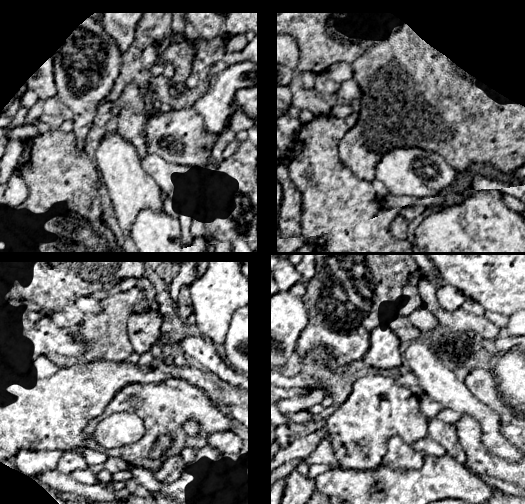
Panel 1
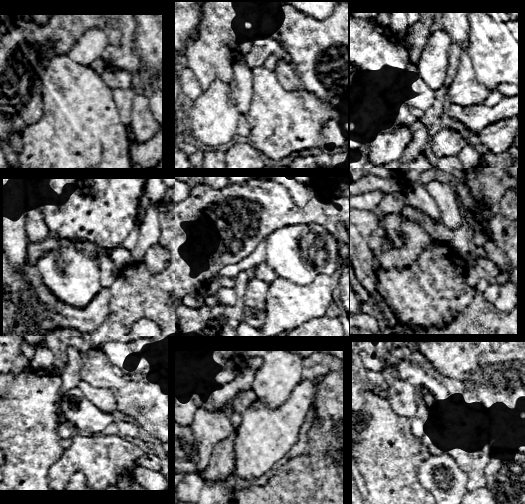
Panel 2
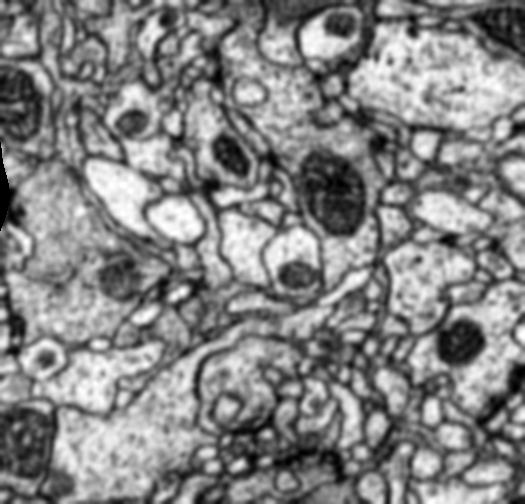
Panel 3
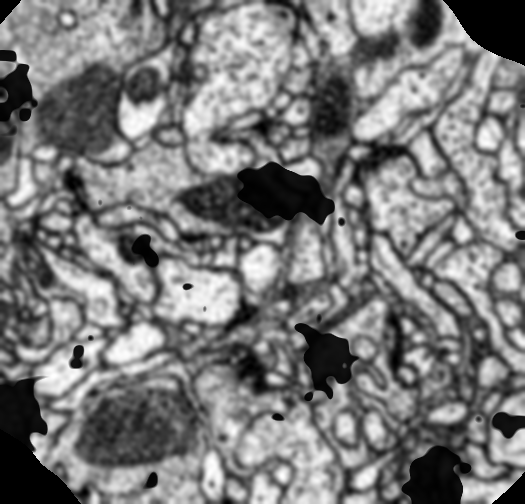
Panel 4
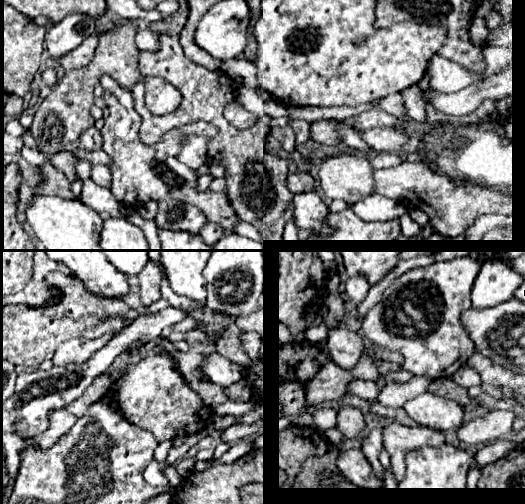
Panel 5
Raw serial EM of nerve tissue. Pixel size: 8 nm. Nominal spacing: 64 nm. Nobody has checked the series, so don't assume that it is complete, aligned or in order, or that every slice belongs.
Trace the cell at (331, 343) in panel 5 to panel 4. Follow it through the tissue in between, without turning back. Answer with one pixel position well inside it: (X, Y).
(445, 292)

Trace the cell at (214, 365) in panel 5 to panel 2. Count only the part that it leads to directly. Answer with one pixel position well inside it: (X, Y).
(391, 222)

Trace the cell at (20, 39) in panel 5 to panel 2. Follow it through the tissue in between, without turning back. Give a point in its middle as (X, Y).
(102, 459)

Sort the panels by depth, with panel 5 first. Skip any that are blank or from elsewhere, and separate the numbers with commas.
5, 2, 3, 1, 4

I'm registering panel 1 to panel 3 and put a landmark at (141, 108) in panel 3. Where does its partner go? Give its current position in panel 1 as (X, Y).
(190, 135)

